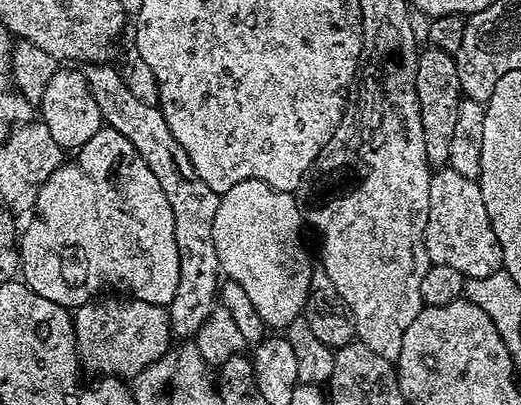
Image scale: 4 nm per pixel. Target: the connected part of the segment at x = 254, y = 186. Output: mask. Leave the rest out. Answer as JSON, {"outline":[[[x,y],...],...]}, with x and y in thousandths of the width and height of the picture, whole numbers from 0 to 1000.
{"outline":[[[482,440],[449,454],[449,464],[422,481],[418,523],[411,523],[411,612],[418,622],[424,669],[443,694],[464,701],[514,810],[551,810],[570,793],[585,773],[599,714],[603,659],[576,600],[576,519],[560,489],[566,486],[551,469],[528,469],[518,454]]]}

